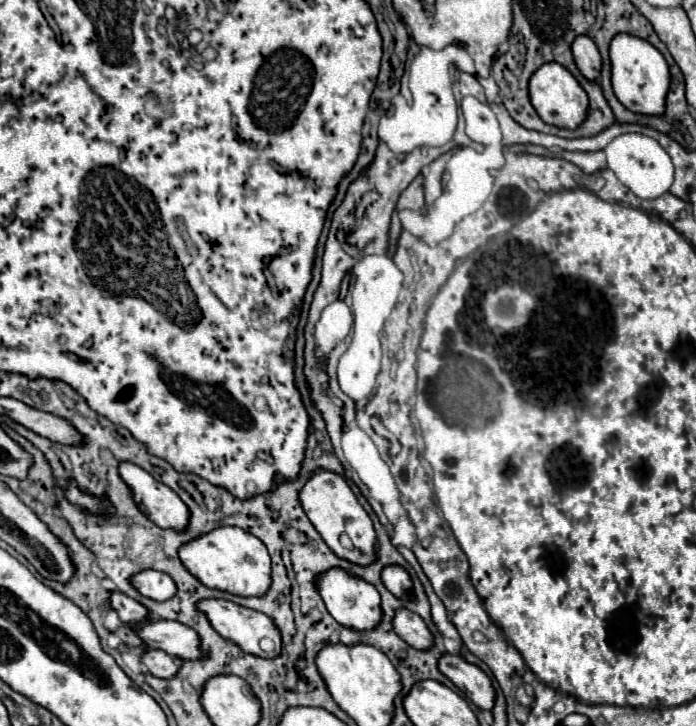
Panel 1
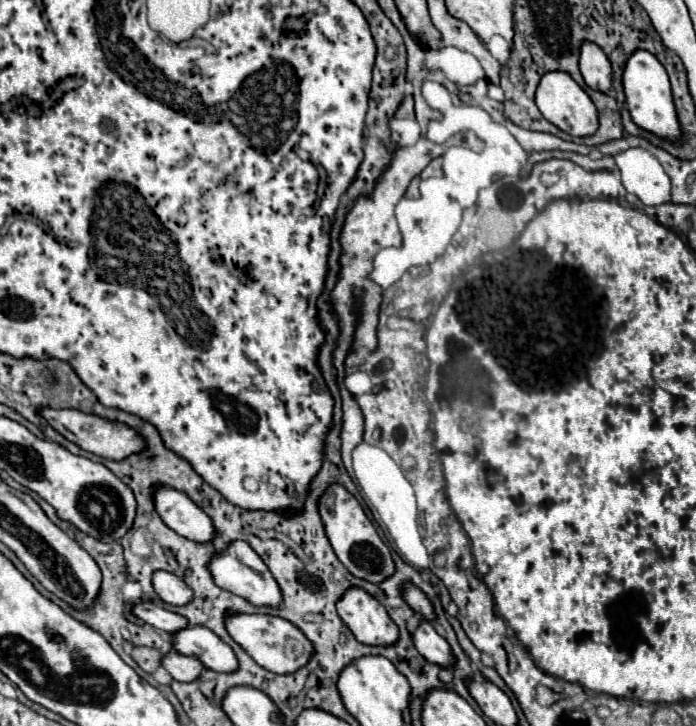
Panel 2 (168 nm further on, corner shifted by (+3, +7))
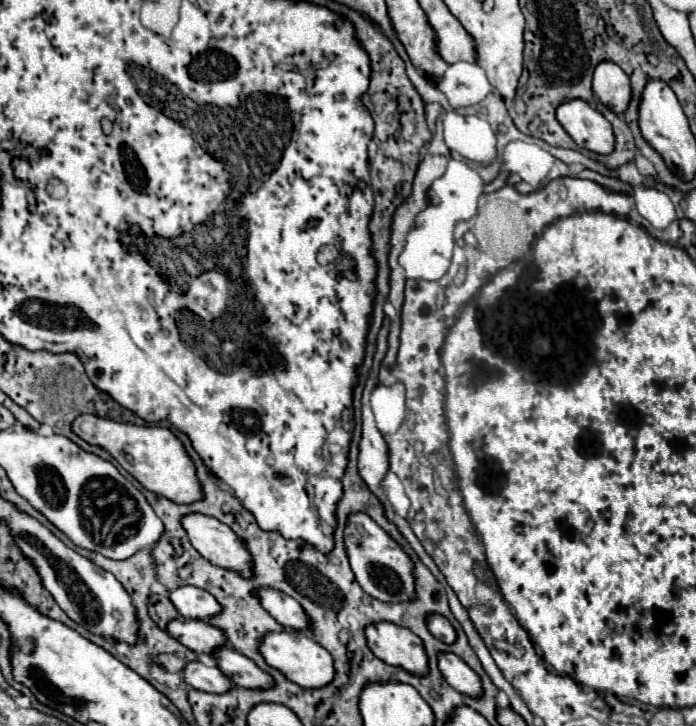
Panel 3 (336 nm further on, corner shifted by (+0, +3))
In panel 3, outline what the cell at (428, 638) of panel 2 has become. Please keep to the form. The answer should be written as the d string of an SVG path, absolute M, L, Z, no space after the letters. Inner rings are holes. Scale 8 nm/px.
M439 653L437 665L445 681L463 695L479 697L481 695L481 679L479 675L455 653Z

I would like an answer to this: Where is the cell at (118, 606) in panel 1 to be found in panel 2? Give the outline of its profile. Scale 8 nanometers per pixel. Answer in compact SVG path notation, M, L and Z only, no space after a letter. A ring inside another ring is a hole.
M152 601L138 603L134 607L134 615L138 619L142 619L144 623L148 623L148 625L160 629L160 631L166 631L166 633L178 633L180 629L188 627L188 619L184 615L168 611L162 605L152 603Z

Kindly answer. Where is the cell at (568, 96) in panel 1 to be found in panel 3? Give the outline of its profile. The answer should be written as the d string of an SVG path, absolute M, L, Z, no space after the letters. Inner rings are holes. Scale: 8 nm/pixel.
M583 99L563 101L561 105L557 105L555 117L579 147L603 155L613 151L615 137L611 123L587 101Z

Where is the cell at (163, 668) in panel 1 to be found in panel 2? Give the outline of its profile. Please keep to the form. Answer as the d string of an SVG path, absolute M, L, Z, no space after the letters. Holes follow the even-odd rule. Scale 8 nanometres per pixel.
M170 651L162 659L162 667L166 667L166 671L176 681L196 681L196 677L200 677L200 673L204 671L204 665L200 659L186 657L186 655L176 653L176 651Z

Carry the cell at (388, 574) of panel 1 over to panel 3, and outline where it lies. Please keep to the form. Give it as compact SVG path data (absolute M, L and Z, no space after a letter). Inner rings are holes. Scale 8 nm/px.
M429 613L427 615L427 627L429 627L429 631L437 637L437 639L441 639L443 643L453 643L455 641L455 629L451 627L451 623L443 617L443 615L439 615L439 613Z

